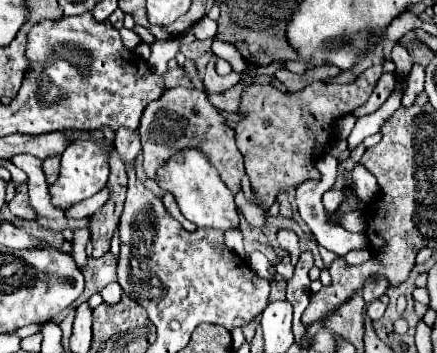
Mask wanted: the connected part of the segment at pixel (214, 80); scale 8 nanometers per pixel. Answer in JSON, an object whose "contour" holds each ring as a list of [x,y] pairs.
{"contour":[[[213,54],[206,67],[203,83],[206,87],[206,93],[220,93],[235,86],[241,76],[235,78],[220,77],[215,71],[215,63],[218,57]]]}

